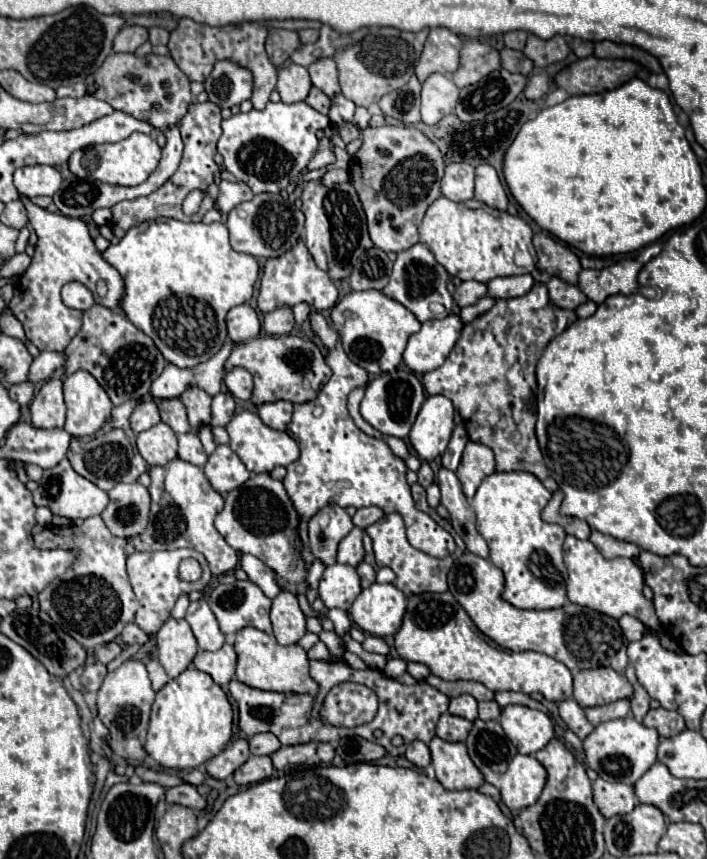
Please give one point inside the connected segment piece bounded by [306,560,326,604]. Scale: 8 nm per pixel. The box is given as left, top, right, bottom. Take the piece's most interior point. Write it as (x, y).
(315, 573)

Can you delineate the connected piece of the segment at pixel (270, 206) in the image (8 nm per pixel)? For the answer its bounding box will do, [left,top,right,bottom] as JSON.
[226,194,306,258]

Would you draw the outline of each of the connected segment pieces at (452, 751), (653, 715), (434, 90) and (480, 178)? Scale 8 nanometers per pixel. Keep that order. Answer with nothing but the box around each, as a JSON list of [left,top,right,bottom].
[[430,736,484,790],[642,708,686,738],[422,74,458,124],[476,164,508,210]]

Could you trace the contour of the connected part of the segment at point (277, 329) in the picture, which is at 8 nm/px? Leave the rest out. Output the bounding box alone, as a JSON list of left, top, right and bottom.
[264,306,296,336]

